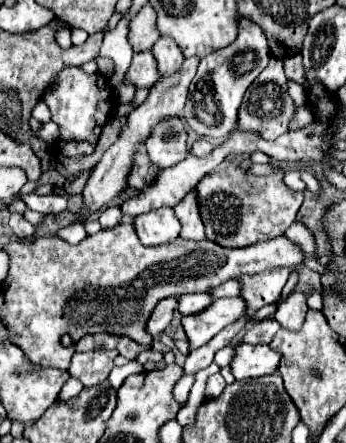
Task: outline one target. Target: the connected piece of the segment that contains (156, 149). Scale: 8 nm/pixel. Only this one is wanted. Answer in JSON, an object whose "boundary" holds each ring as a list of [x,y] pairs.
{"boundary":[[[163,119],[159,127],[155,127],[155,135],[147,141],[147,153],[153,165],[159,169],[167,169],[171,165],[177,165],[187,157],[187,131],[183,129],[181,121],[175,119]]]}

